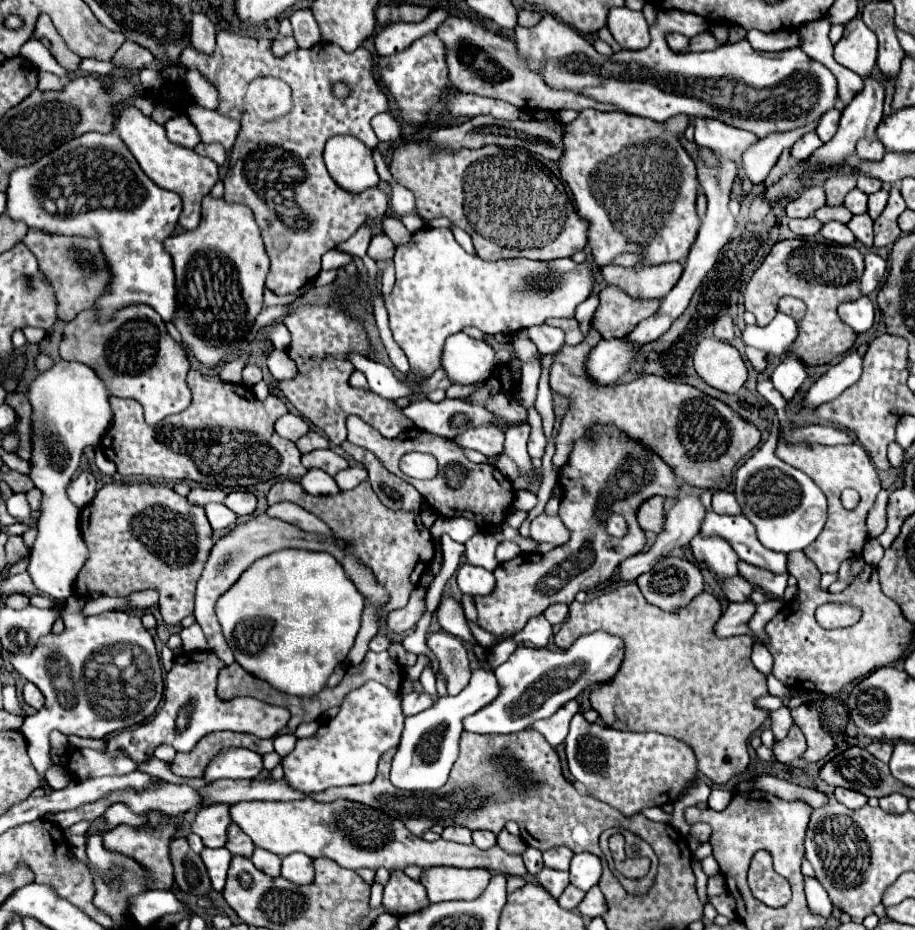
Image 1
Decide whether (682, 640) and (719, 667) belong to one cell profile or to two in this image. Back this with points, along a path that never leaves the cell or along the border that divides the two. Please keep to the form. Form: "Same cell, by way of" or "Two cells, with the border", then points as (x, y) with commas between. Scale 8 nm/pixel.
Same cell, by way of (718, 670)

